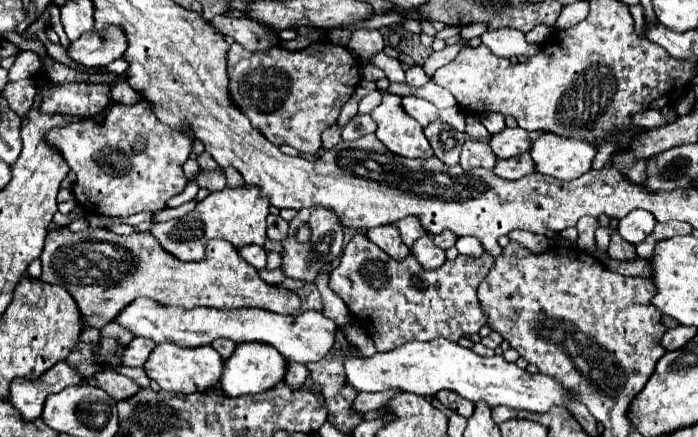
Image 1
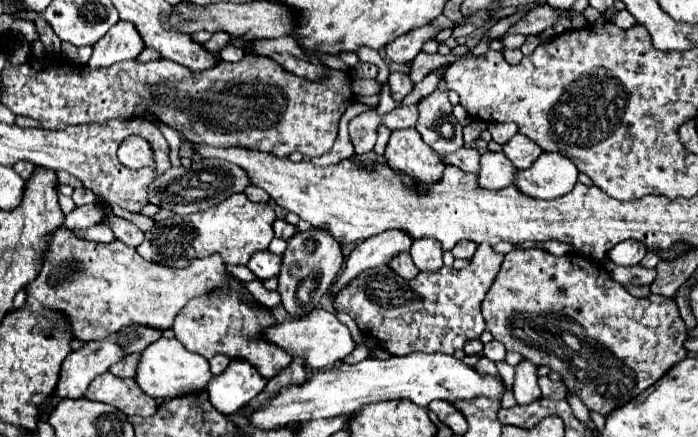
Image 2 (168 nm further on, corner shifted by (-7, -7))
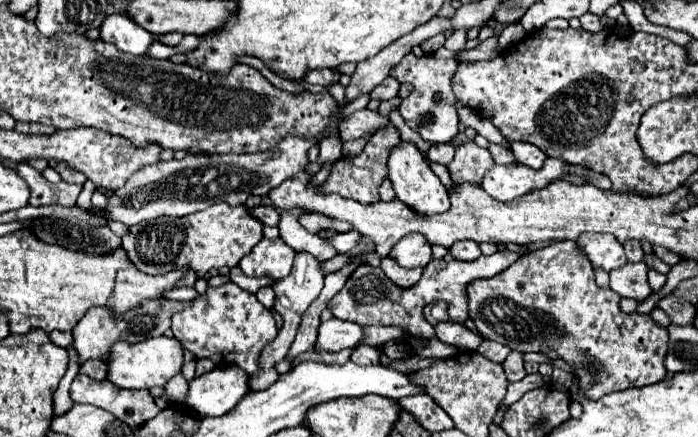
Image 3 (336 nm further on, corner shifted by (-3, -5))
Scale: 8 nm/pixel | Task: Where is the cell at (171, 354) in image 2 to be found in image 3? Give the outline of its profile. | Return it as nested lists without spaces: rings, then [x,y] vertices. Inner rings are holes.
[[[151,337],[145,341],[139,341],[135,345],[127,345],[127,341],[119,341],[113,345],[111,355],[107,359],[109,363],[109,375],[107,379],[113,381],[119,387],[125,389],[153,389],[153,387],[165,387],[171,377],[181,373],[183,369],[183,345],[175,341],[175,337]]]

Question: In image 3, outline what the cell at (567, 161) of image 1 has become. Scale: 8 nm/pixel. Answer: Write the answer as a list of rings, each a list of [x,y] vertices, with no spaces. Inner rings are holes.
[[[551,157],[545,159],[543,169],[527,169],[519,163],[495,165],[491,171],[485,173],[479,185],[497,201],[511,201],[515,197],[551,185],[551,181],[561,179],[567,171],[569,165],[565,161]]]

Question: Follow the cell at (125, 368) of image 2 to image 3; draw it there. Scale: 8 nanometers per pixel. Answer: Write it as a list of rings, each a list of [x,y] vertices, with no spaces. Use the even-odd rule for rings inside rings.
[[[87,361],[87,363],[81,365],[79,371],[87,373],[89,377],[93,377],[97,381],[103,381],[107,377],[107,373],[109,373],[109,365],[105,361]]]

